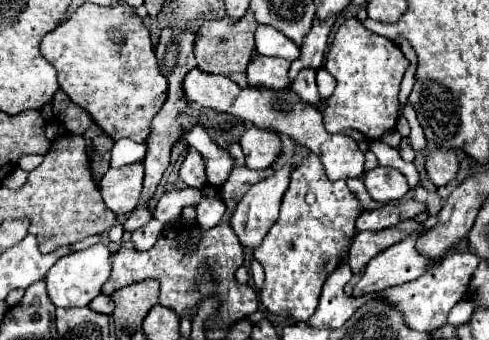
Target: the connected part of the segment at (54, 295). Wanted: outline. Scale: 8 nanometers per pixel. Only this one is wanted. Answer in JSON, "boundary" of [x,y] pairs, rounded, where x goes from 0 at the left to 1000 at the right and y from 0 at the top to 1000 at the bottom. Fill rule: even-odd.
{"boundary":[[[198,715],[170,738],[141,744],[125,756],[96,803],[96,862],[100,879],[112,891],[112,903],[178,903],[194,868],[207,862],[207,838],[219,826],[227,803],[227,738],[219,721]]]}

